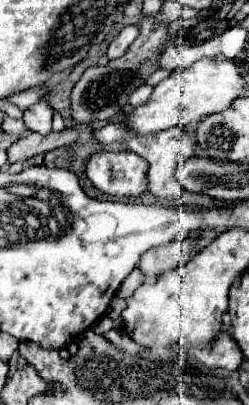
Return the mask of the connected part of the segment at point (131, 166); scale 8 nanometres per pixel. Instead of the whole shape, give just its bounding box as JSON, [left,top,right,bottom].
[85,151,147,197]

